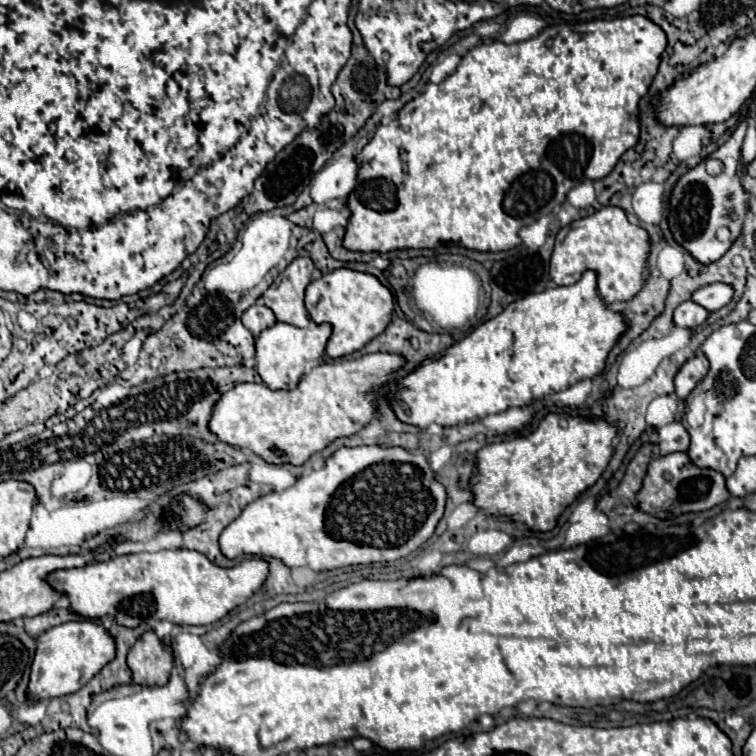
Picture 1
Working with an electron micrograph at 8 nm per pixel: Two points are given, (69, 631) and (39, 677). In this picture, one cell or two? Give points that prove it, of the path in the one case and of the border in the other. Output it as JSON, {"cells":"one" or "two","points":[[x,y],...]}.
{"cells":"one","points":[[59,654]]}

